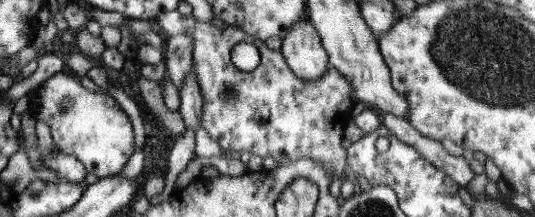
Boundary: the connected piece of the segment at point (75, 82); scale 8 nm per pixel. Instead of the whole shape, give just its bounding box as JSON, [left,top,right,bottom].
[23,71,135,178]

